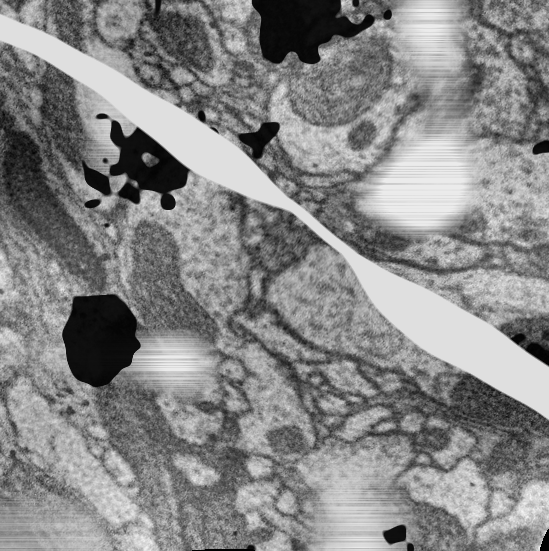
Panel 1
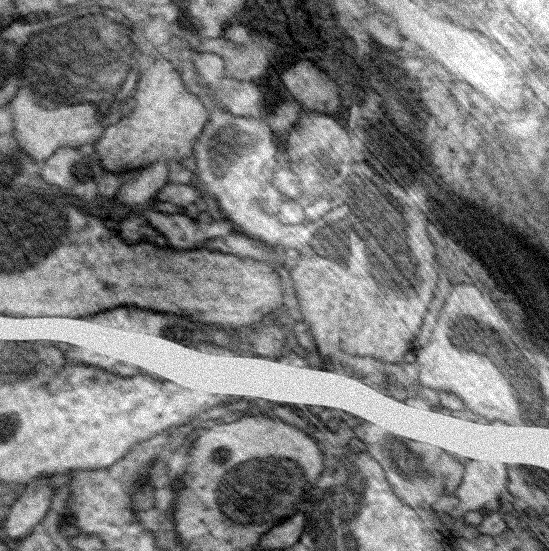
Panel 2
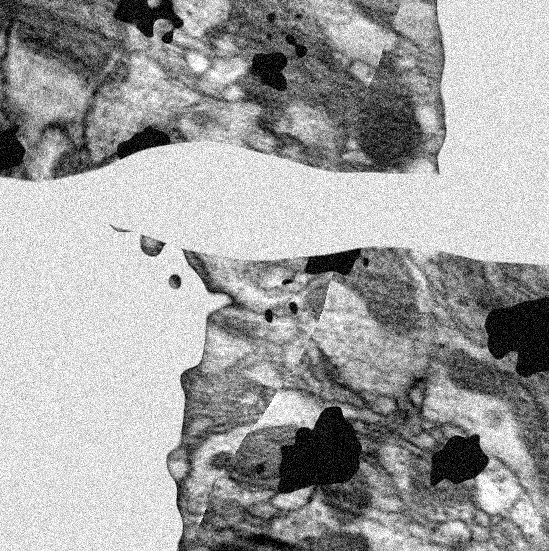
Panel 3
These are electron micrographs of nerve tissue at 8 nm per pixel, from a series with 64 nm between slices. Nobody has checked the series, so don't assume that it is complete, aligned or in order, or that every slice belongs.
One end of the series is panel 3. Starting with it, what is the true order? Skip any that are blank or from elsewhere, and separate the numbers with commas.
3, 1, 2

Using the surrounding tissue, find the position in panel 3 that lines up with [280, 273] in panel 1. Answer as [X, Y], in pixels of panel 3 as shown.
[258, 360]

